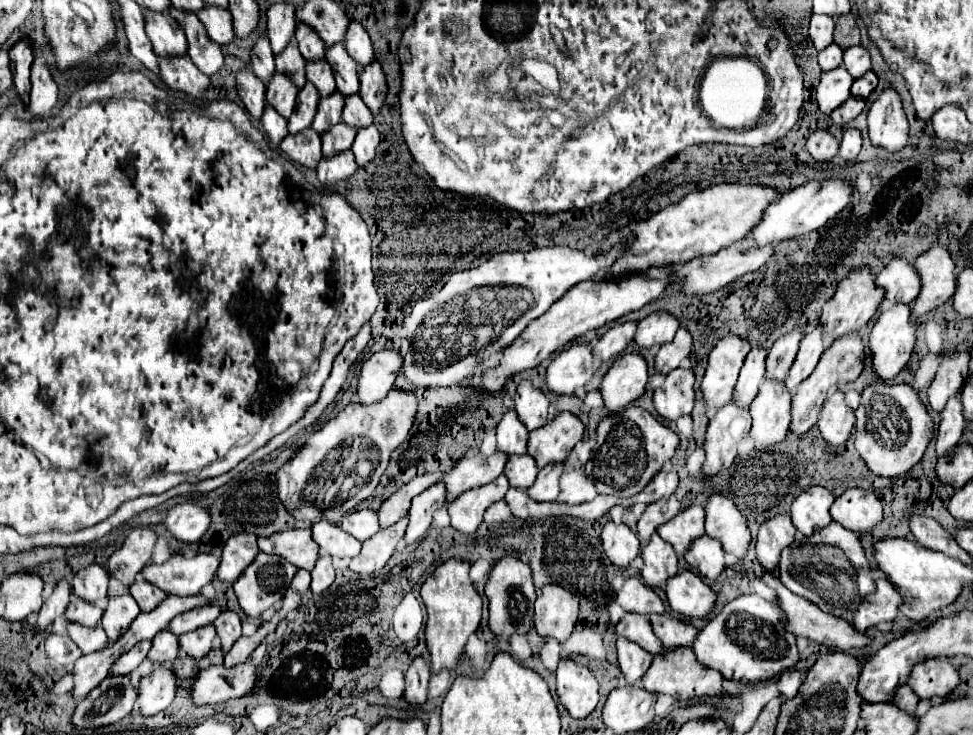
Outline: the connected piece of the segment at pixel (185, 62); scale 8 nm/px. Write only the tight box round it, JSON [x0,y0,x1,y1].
[159,56,211,98]

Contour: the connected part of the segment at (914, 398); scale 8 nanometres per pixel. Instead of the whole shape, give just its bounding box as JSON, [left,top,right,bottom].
[855,380,933,478]

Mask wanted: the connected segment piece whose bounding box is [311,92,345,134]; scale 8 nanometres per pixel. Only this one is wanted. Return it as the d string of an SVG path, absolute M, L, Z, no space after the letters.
M333 92L329 98L319 100L319 110L313 120L313 130L317 134L325 134L329 126L335 126L335 122L341 122L341 110L345 106L345 98L339 92Z

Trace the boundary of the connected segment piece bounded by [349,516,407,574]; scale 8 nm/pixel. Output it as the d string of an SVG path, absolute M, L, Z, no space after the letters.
M407 516L401 518L397 524L377 532L373 538L363 542L363 550L359 552L359 556L355 556L349 564L349 568L357 574L373 574L379 572L387 560L391 558L395 546L399 544L399 540L403 538L407 528Z

